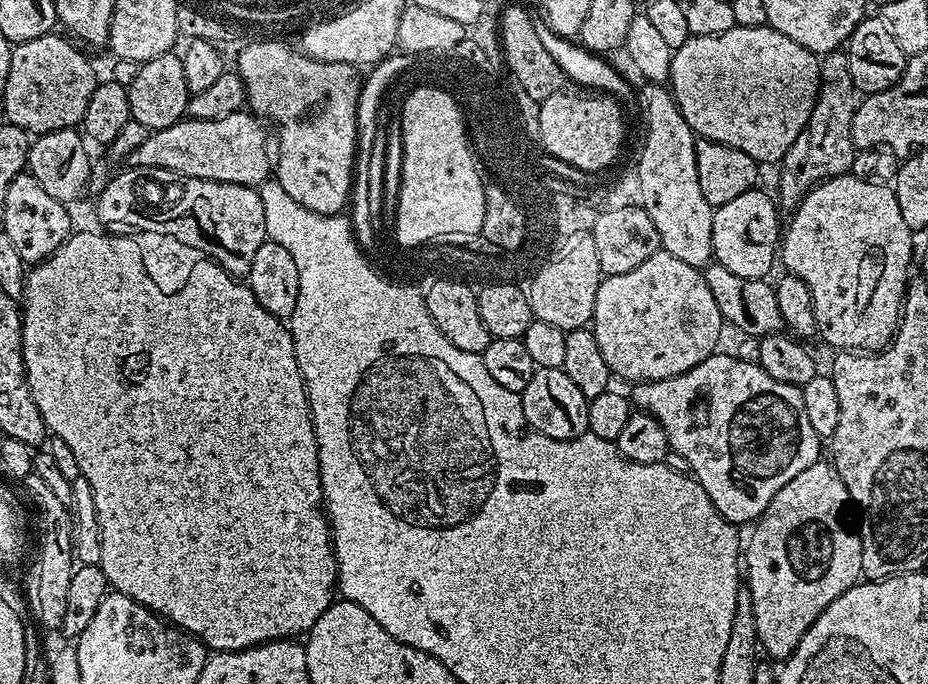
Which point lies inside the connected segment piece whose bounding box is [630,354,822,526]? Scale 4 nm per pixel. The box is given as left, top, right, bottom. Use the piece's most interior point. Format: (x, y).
(744, 434)

